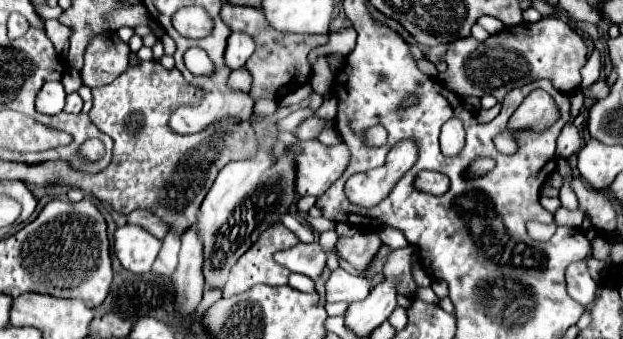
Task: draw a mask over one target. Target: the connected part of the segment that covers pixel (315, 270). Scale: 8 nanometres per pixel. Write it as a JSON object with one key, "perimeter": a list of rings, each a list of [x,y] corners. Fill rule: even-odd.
{"perimeter":[[[297,243],[293,249],[285,249],[285,251],[277,251],[275,259],[285,267],[291,269],[291,273],[301,273],[311,277],[315,283],[319,283],[321,279],[321,271],[327,263],[327,255],[325,251],[319,247],[311,247],[307,243]]]}

